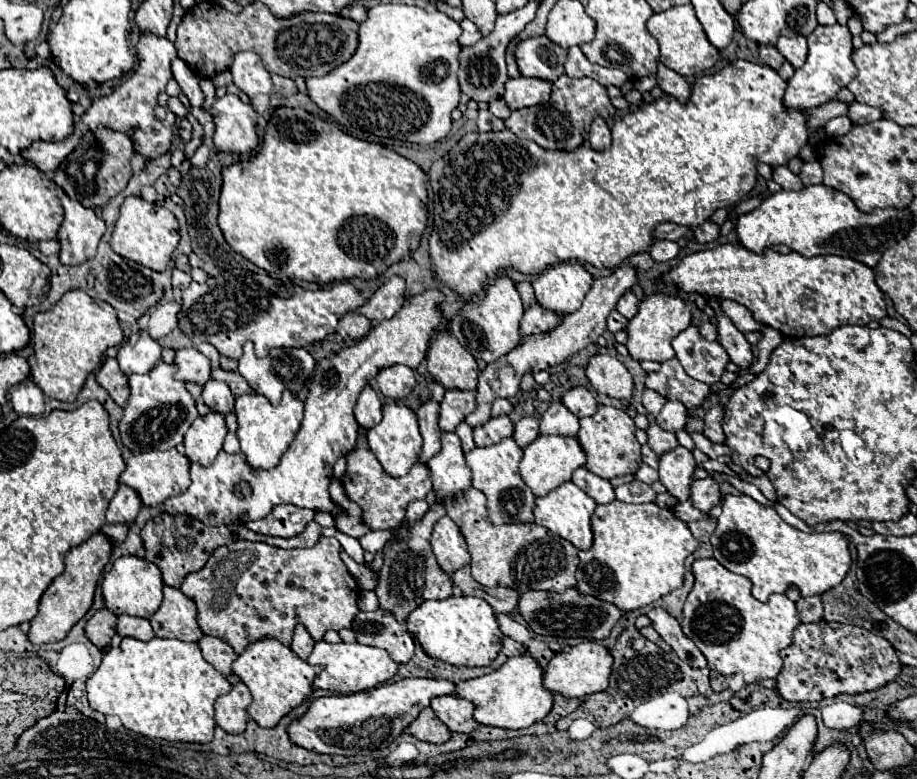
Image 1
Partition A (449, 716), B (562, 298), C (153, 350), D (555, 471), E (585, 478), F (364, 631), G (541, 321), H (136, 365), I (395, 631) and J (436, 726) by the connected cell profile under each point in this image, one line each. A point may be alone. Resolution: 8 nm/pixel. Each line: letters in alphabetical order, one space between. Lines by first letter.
A
B
C H
D
E
F I
G
J

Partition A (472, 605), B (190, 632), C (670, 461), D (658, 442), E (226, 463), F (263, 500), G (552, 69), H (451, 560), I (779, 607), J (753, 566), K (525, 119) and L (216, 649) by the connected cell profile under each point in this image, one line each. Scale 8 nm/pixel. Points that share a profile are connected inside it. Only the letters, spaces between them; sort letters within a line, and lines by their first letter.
A
B
C
D
E F
G
H
I
J
K
L

